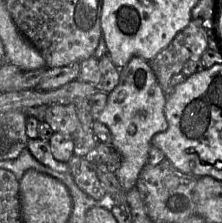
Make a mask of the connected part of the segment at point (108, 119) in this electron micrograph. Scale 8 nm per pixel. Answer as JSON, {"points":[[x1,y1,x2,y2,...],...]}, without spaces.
{"points":[[134,56,120,70,118,85,108,94,105,108,93,116,103,123,112,135,112,150,121,155,120,167,114,172,122,188,128,192,135,187,142,168,147,164,152,137,168,128,165,118,167,95,157,81,148,61]]}

